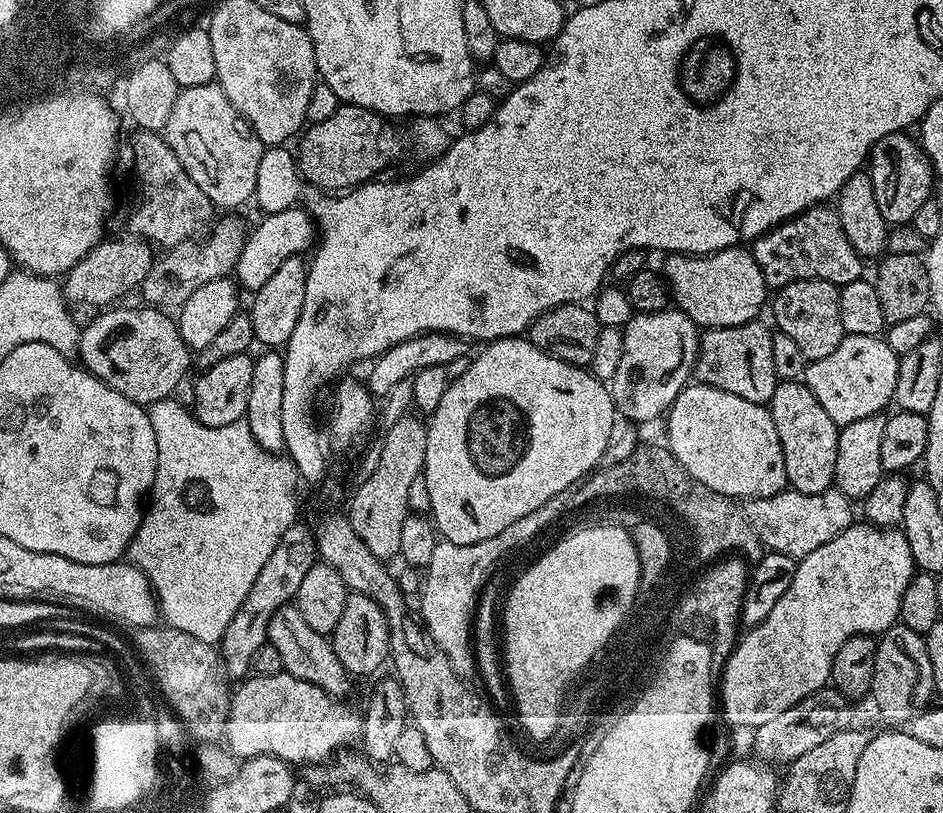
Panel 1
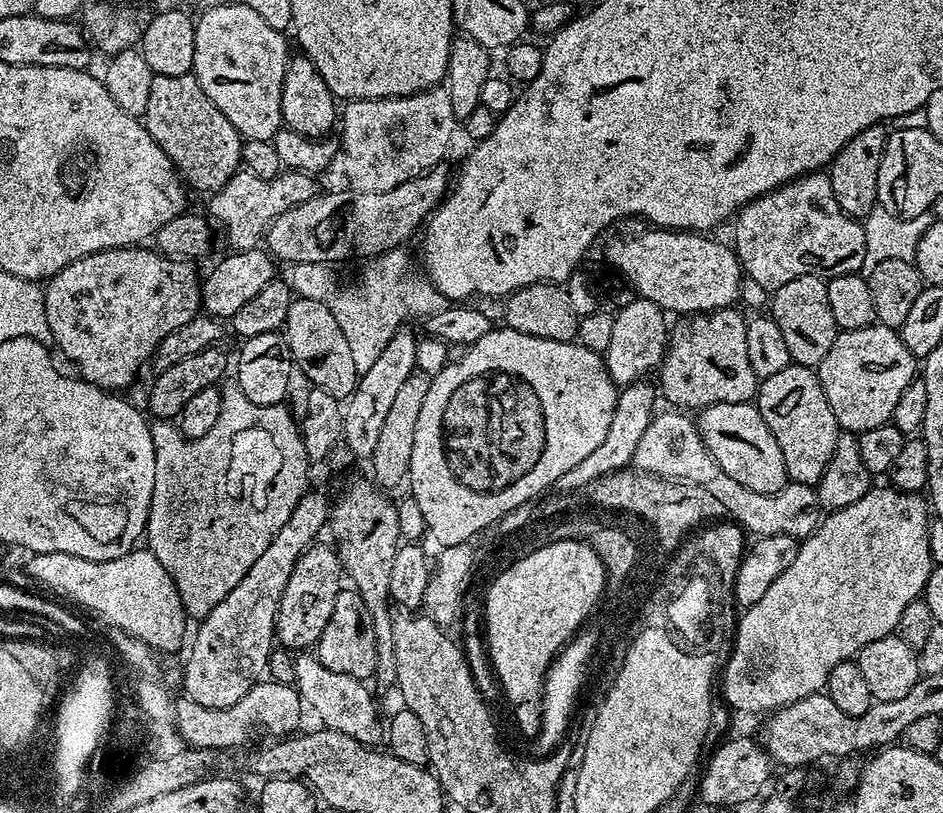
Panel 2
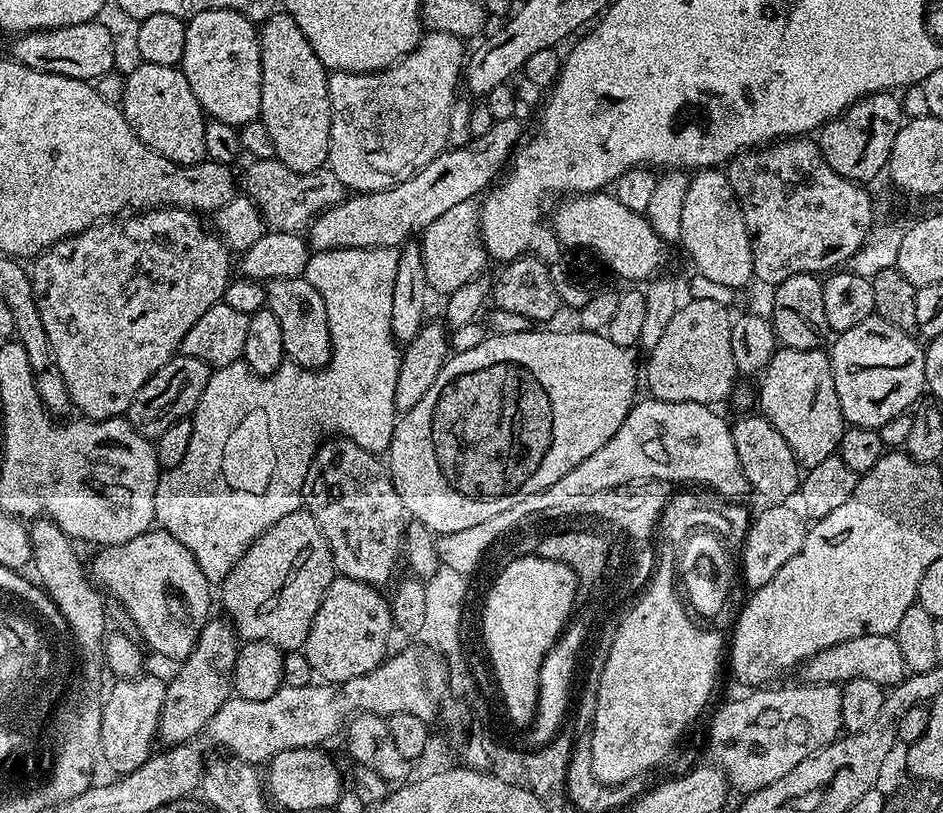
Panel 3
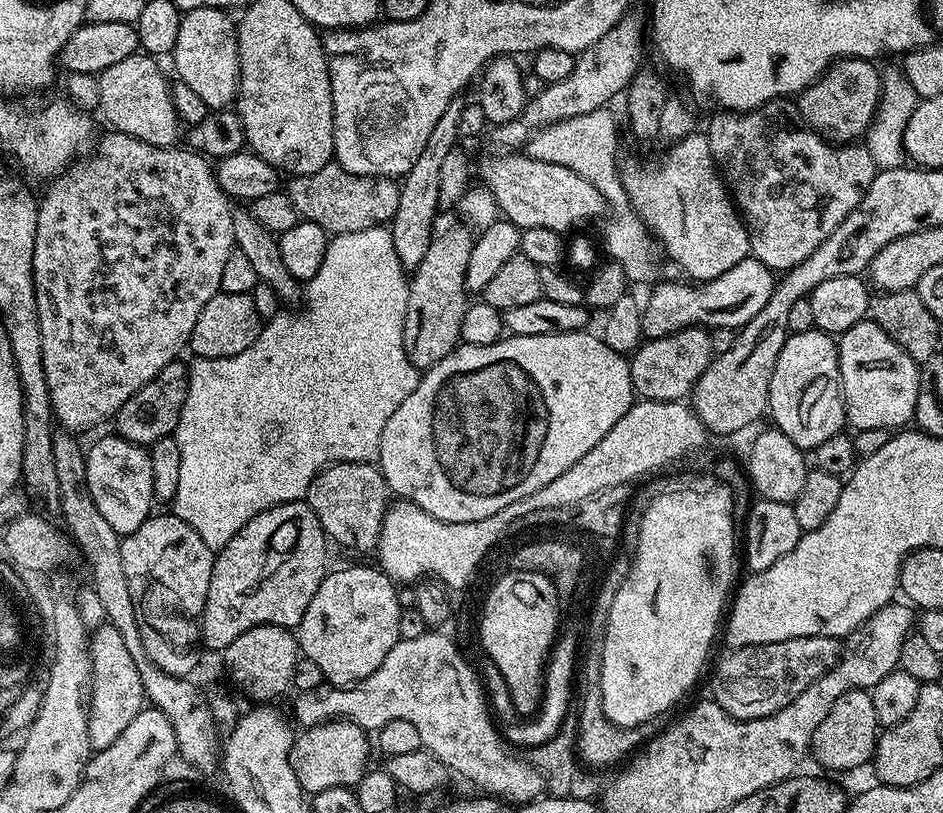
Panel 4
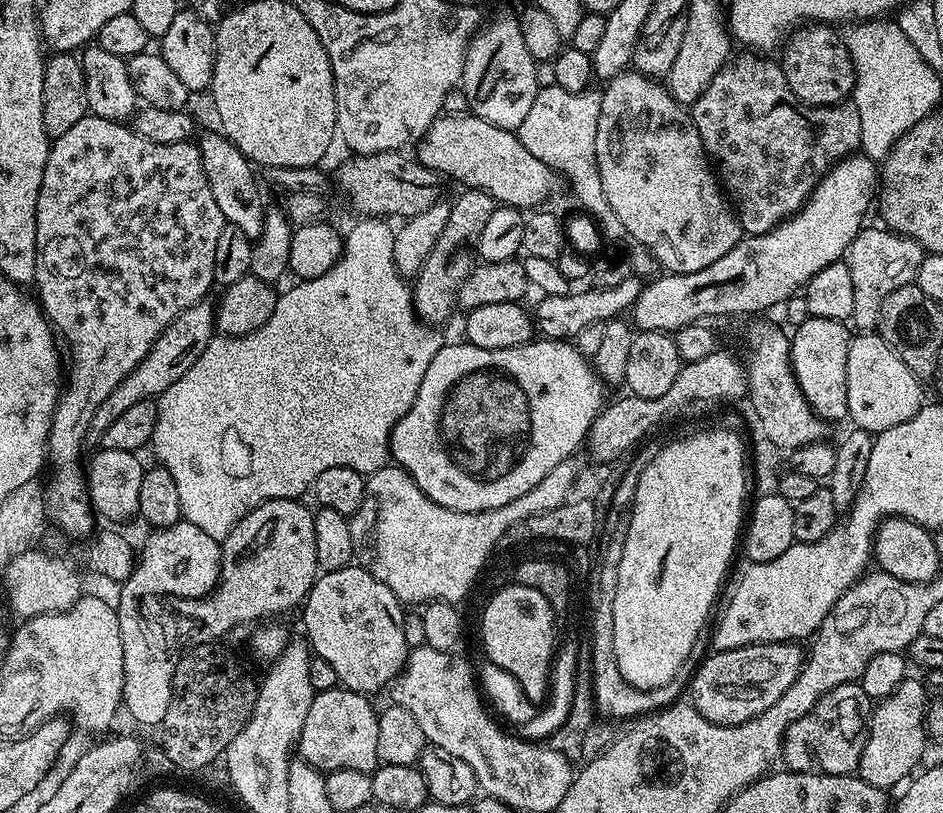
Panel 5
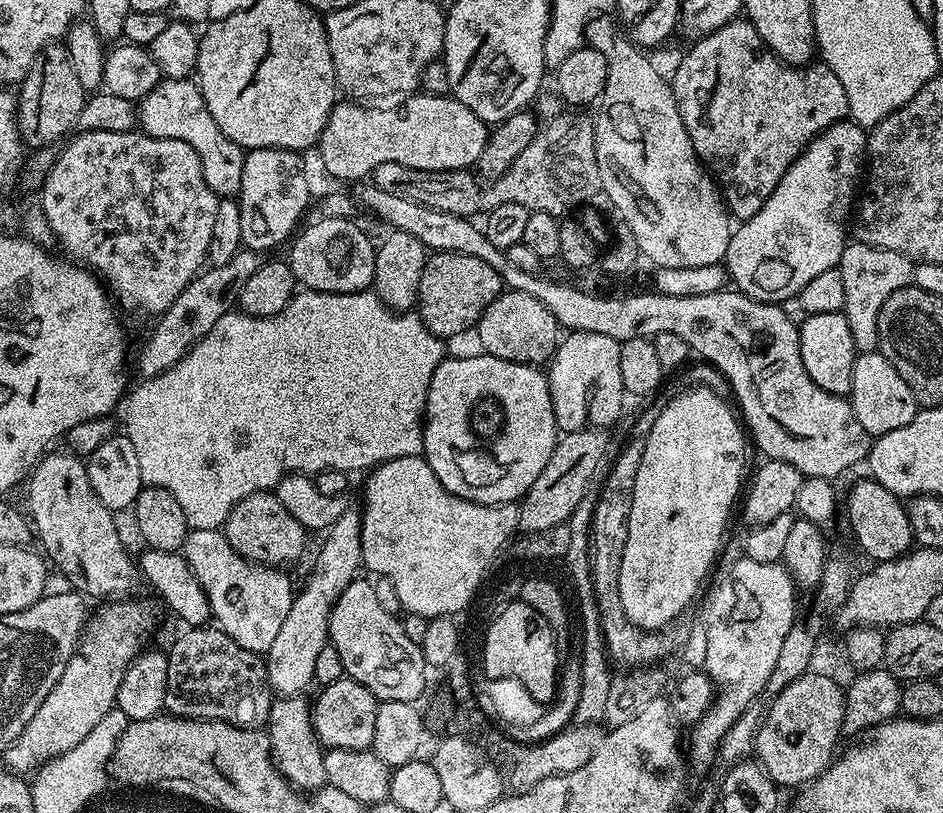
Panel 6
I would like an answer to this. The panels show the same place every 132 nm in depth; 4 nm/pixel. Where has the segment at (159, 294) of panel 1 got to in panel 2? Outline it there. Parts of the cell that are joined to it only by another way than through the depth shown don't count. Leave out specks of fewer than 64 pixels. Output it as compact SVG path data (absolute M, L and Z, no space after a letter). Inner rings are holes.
M237 170L229 180L207 197L207 215L224 231L228 248L234 252L257 247L267 237L268 228L278 214L286 214L302 202L310 202L318 194L317 177L310 172L282 170L277 176L259 176L247 170Z

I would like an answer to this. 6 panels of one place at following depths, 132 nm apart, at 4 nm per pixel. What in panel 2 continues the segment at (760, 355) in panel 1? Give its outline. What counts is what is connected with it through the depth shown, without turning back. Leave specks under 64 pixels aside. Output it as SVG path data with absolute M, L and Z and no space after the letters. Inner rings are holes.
M735 307L693 312L671 325L668 351L658 369L659 391L680 410L703 410L712 404L746 404L758 391L758 379L747 349L749 321Z

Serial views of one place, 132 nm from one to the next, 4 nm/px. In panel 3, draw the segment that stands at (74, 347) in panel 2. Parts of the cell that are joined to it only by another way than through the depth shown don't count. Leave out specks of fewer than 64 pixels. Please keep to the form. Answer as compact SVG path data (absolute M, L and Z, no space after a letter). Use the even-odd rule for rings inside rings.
M153 206L147 210L137 211L135 214L105 218L99 224L92 224L73 236L65 236L31 261L30 275L38 314L42 318L42 326L46 326L46 338L50 338L50 350L54 350L54 362L58 362L58 370L62 370L62 379L66 381L66 390L72 399L72 407L81 417L90 420L123 417L134 402L138 390L142 390L142 386L146 386L148 379L158 374L158 370L162 370L162 366L166 366L166 362L170 362L172 357L180 352L180 343L182 338L186 338L186 330L190 330L190 326L194 326L194 322L198 322L198 318L202 318L202 314L206 314L210 306L223 301L224 291L234 272L234 260L231 260L233 257L230 255L230 249L223 240L209 229L208 233L200 220L203 219L196 212L186 208Z

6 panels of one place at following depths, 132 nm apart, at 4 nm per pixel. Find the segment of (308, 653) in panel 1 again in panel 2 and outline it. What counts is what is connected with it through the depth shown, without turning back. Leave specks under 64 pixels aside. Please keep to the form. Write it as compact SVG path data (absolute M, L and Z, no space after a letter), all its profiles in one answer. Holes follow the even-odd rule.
M315 654L296 656L294 666L296 675L295 689L300 693L301 701L316 711L316 716L323 727L341 731L356 738L358 742L376 746L382 740L382 716L376 709L376 700L365 681L350 674L338 674L338 670L328 670ZM380 740L380 743L378 743Z

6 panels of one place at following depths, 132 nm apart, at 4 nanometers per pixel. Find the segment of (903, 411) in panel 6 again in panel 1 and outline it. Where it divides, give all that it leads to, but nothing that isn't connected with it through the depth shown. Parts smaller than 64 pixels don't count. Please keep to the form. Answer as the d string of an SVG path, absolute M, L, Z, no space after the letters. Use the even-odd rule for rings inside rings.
M845 334L842 342L838 342L838 350L834 354L826 354L826 358L811 361L802 375L803 383L818 398L818 406L826 410L826 414L836 423L843 426L850 422L858 422L858 418L879 416L885 411L887 404L893 403L898 382L898 366L900 357L890 347L883 335L867 336L866 334Z

